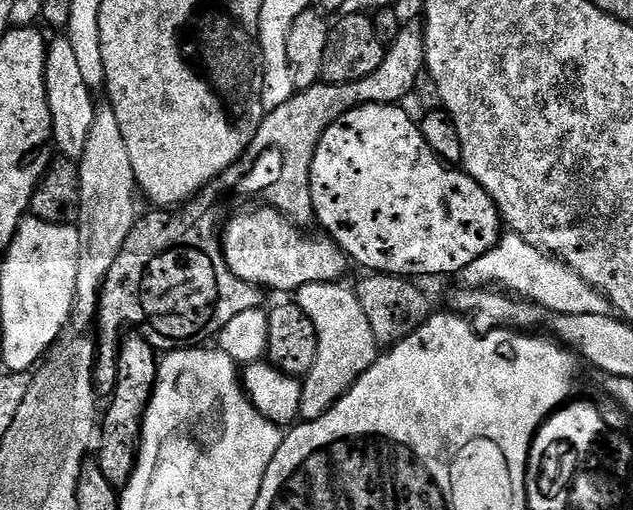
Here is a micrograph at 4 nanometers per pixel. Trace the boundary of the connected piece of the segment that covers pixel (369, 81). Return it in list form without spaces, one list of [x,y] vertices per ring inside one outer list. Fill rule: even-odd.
[[[401,26],[398,37],[385,50],[382,65],[378,65],[378,69],[374,69],[370,77],[362,77],[358,81],[349,83],[331,84],[321,81],[304,91],[297,91],[290,97],[290,101],[286,101],[286,105],[278,105],[278,109],[265,114],[264,120],[258,125],[258,133],[254,133],[254,141],[240,159],[238,166],[224,172],[217,182],[205,187],[183,209],[152,209],[149,210],[149,215],[141,214],[130,229],[118,257],[114,257],[114,265],[110,265],[100,290],[96,345],[97,396],[111,396],[115,389],[117,351],[126,328],[144,329],[142,327],[152,326],[157,332],[145,330],[144,339],[157,352],[167,353],[177,350],[178,345],[203,344],[208,341],[204,339],[211,340],[218,336],[227,322],[237,317],[238,313],[258,310],[262,307],[261,288],[252,287],[238,278],[224,260],[224,248],[218,238],[218,224],[221,219],[219,213],[215,211],[215,207],[224,199],[224,187],[233,187],[240,195],[260,195],[261,204],[276,208],[293,223],[305,225],[304,223],[309,222],[311,224],[316,214],[310,193],[310,169],[314,161],[314,153],[318,149],[318,141],[322,141],[326,129],[330,129],[330,125],[334,125],[338,117],[359,107],[365,107],[368,103],[403,104],[406,96],[415,92],[418,77],[424,70],[423,30],[419,26]]]

